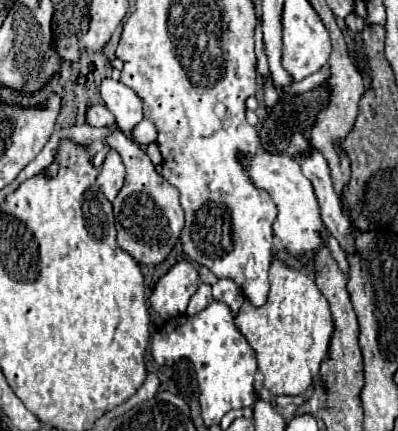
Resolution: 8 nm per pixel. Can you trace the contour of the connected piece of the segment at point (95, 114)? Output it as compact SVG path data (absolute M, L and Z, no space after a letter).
M95 106L95 108L87 108L87 114L85 114L85 120L87 124L91 126L109 126L111 122L115 122L113 114L105 108L105 106Z

